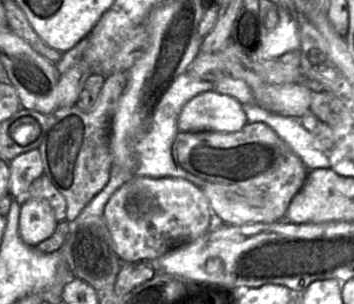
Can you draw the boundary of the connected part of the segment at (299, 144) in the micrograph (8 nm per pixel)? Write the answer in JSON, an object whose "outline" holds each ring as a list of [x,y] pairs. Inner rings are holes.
{"outline":[[[256,103],[242,104],[247,123],[262,122],[270,126],[301,158],[308,170],[330,168],[326,152],[314,146],[311,133],[301,124],[299,117],[282,116],[270,112]]]}

